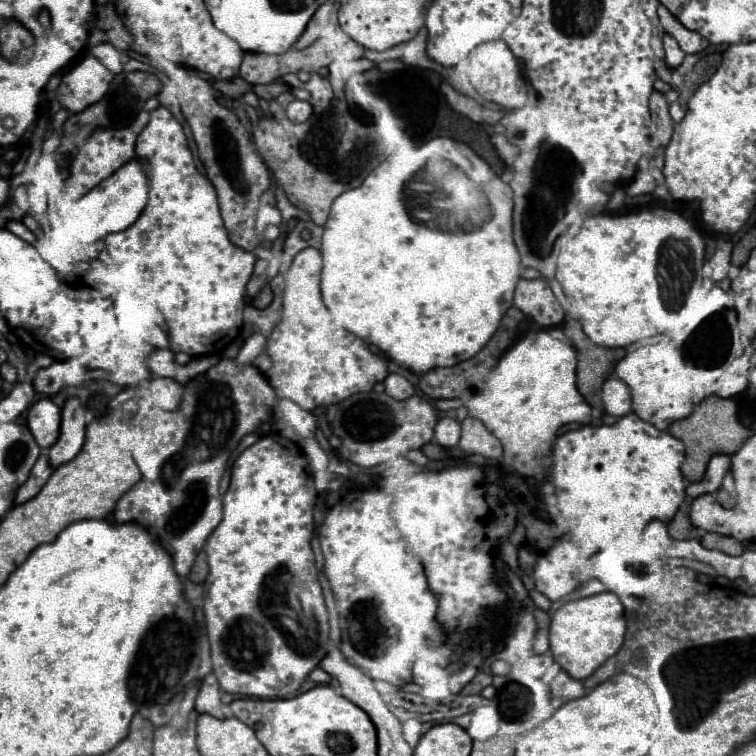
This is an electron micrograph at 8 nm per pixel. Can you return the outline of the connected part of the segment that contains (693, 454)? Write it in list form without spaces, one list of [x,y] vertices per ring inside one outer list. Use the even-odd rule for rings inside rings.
[[[717,396],[705,398],[699,406],[695,406],[695,412],[689,418],[673,422],[669,432],[685,444],[687,458],[681,466],[681,472],[691,482],[699,482],[703,478],[713,454],[727,454],[727,456],[735,454],[743,446],[743,442],[753,434],[749,422],[747,422],[747,418],[743,418],[737,402],[733,398],[723,400]]]

